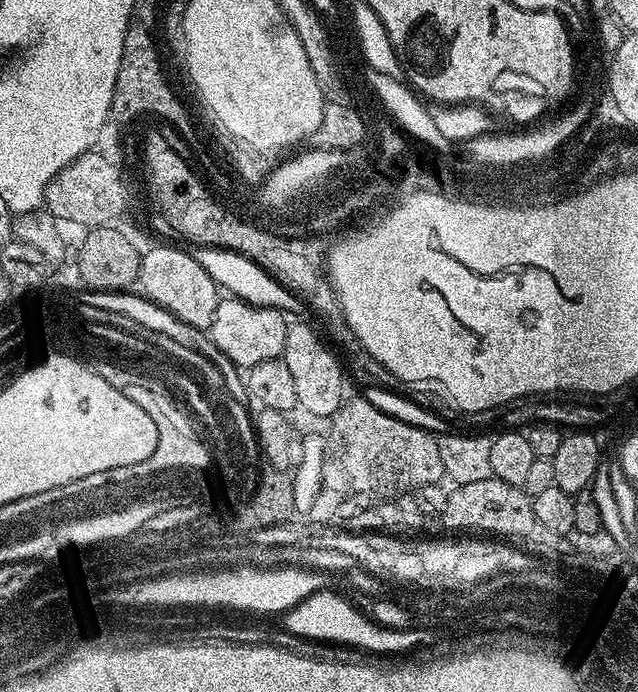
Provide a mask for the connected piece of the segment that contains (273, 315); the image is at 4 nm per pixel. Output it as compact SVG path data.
M222 298L218 302L218 310L214 310L214 322L206 331L212 337L214 346L218 346L218 350L222 350L222 354L226 354L226 358L230 358L230 362L234 362L239 369L247 369L281 359L289 327L289 317L277 308L263 308L235 298Z

